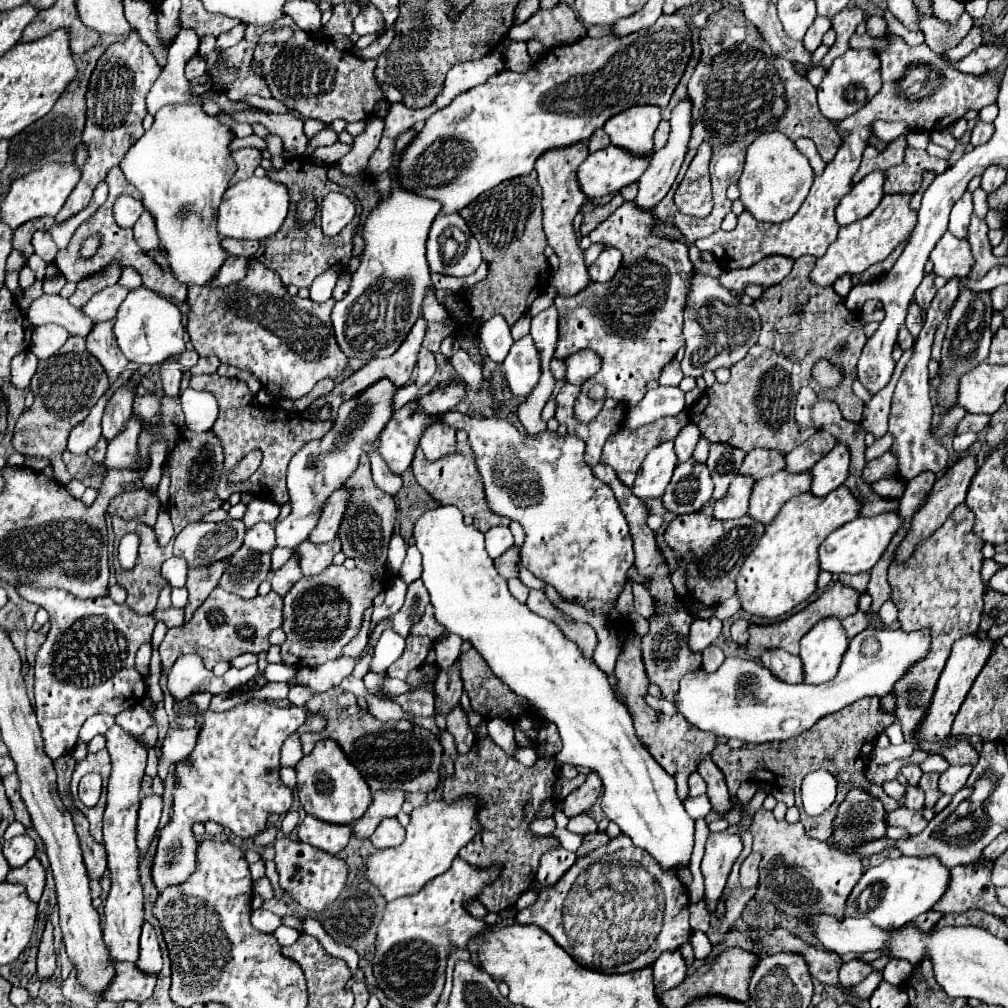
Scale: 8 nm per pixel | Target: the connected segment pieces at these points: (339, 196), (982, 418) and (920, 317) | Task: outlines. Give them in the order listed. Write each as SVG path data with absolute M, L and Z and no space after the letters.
M330 192L322 200L322 232L328 236L338 234L352 218L356 206L354 202L342 192Z
M966 414L966 418L958 424L958 432L982 432L990 422L986 414Z
M914 301L908 307L908 314L905 325L913 337L917 337L922 329L925 320L925 311L922 310Z

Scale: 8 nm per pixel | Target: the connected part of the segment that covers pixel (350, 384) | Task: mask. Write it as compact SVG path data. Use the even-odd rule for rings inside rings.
M420 316L418 320L416 320L416 324L412 326L412 330L408 332L408 336L406 336L406 340L400 344L400 348L390 356L390 358L374 358L374 360L370 360L366 366L362 366L360 370L356 370L348 380L344 380L342 384L336 384L334 386L334 390L328 394L328 396L324 396L324 398L320 398L318 402L314 402L310 408L320 408L324 402L328 402L330 406L332 406L332 420L334 420L334 414L336 414L336 410L338 410L338 406L346 400L346 398L352 398L354 394L358 394L358 392L362 392L366 386L370 386L370 384L374 384L378 378L390 378L396 386L404 386L408 380L410 380L410 374L412 374L412 370L414 370L414 366L416 366L416 360L418 360L418 352L420 352L420 346L422 346L422 340L424 340L424 334L426 334L426 318L424 316Z

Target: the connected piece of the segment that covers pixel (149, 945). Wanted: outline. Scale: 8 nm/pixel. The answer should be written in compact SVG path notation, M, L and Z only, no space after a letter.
M144 922L142 936L140 936L140 958L138 968L158 974L162 970L162 950L156 938L156 930L150 922Z

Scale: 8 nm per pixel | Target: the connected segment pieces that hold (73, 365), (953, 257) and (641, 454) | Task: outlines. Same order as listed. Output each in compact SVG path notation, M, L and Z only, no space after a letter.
M70 336L68 342L50 358L38 362L38 370L32 376L34 404L22 412L16 422L12 446L26 458L44 458L50 462L62 460L70 430L82 422L98 398L108 390L108 378L98 360L86 350L86 342L78 336Z
M946 232L938 240L938 244L930 254L930 260L934 264L934 274L944 278L952 278L952 276L966 278L974 264L968 240L958 240L950 232Z
M676 414L676 416L664 416L664 418L658 418L642 428L638 428L636 432L628 432L626 428L622 428L618 434L614 434L614 438L608 438L608 442L604 444L604 450L602 450L602 462L612 466L616 476L626 484L626 486L632 486L634 484L634 478L636 478L636 472L640 468L640 464L644 462L646 454L658 446L660 442L666 442L666 440L674 440L678 436L678 432L688 424L688 416L686 414Z

